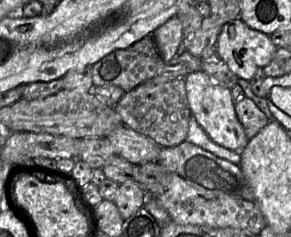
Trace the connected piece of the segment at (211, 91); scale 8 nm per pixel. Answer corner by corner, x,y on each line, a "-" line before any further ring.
201,70
189,72
184,80
191,115
195,117
209,138
224,148
236,152
242,151
249,139
236,115
230,89
215,83

